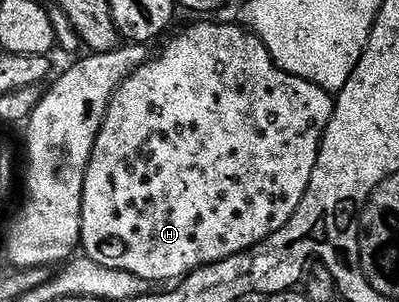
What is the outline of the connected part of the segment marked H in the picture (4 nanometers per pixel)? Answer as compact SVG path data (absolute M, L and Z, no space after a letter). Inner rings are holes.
M203 19L200 25L191 25L188 29L183 29L163 50L160 51L159 57L152 56L143 64L140 69L135 69L119 86L115 89L113 99L107 108L105 119L101 123L99 133L95 137L93 143L93 151L89 159L89 167L87 174L83 180L83 206L81 207L81 242L82 252L89 259L93 259L93 263L101 263L101 267L117 267L117 271L129 271L129 275L137 275L141 279L145 279L149 283L155 281L171 281L178 282L195 269L200 269L202 265L212 265L226 257L232 257L238 253L244 253L247 249L259 245L269 235L273 235L281 227L285 227L285 223L289 223L289 219L293 215L293 211L297 211L297 207L301 203L301 199L305 199L305 191L309 187L309 179L313 175L313 167L317 167L317 155L319 154L319 142L323 140L323 132L327 130L327 124L331 118L331 112L335 109L335 102L332 94L326 89L317 87L313 83L309 83L300 77L294 77L285 72L284 69L278 69L275 61L269 55L269 51L263 45L261 38L256 37L254 33L248 31L242 24L236 25L214 25L214 20Z

